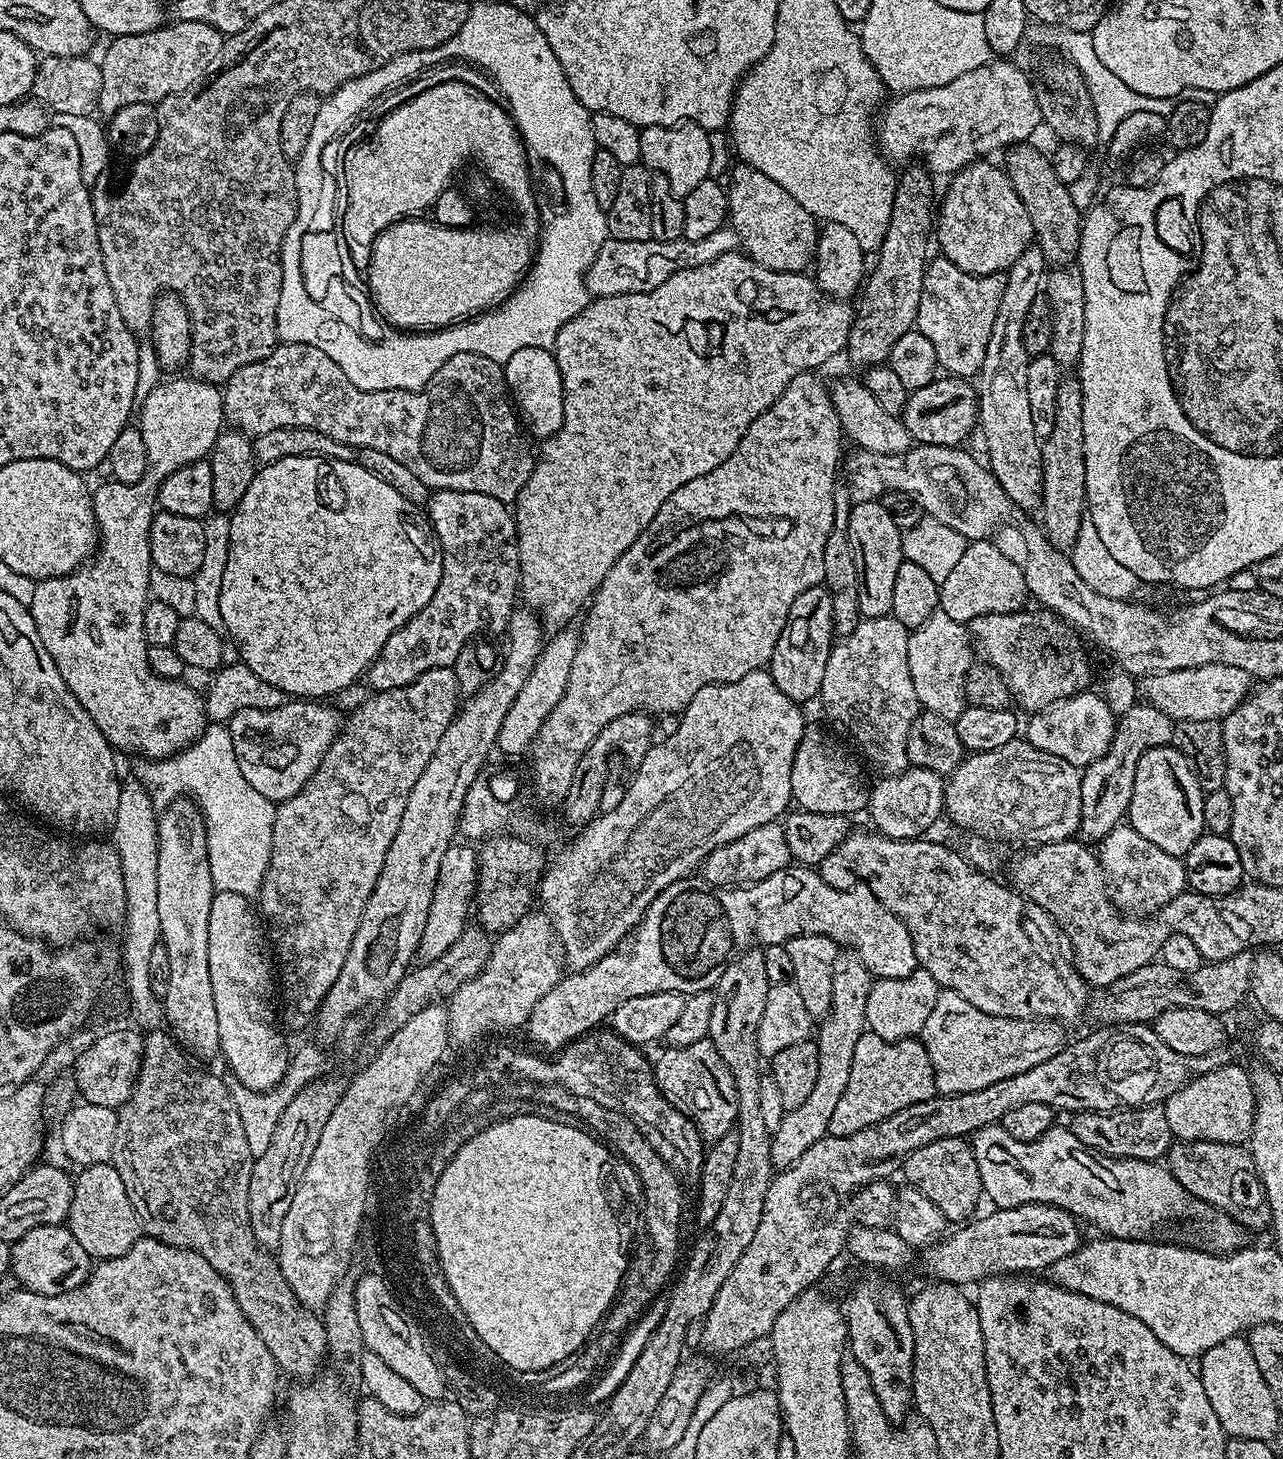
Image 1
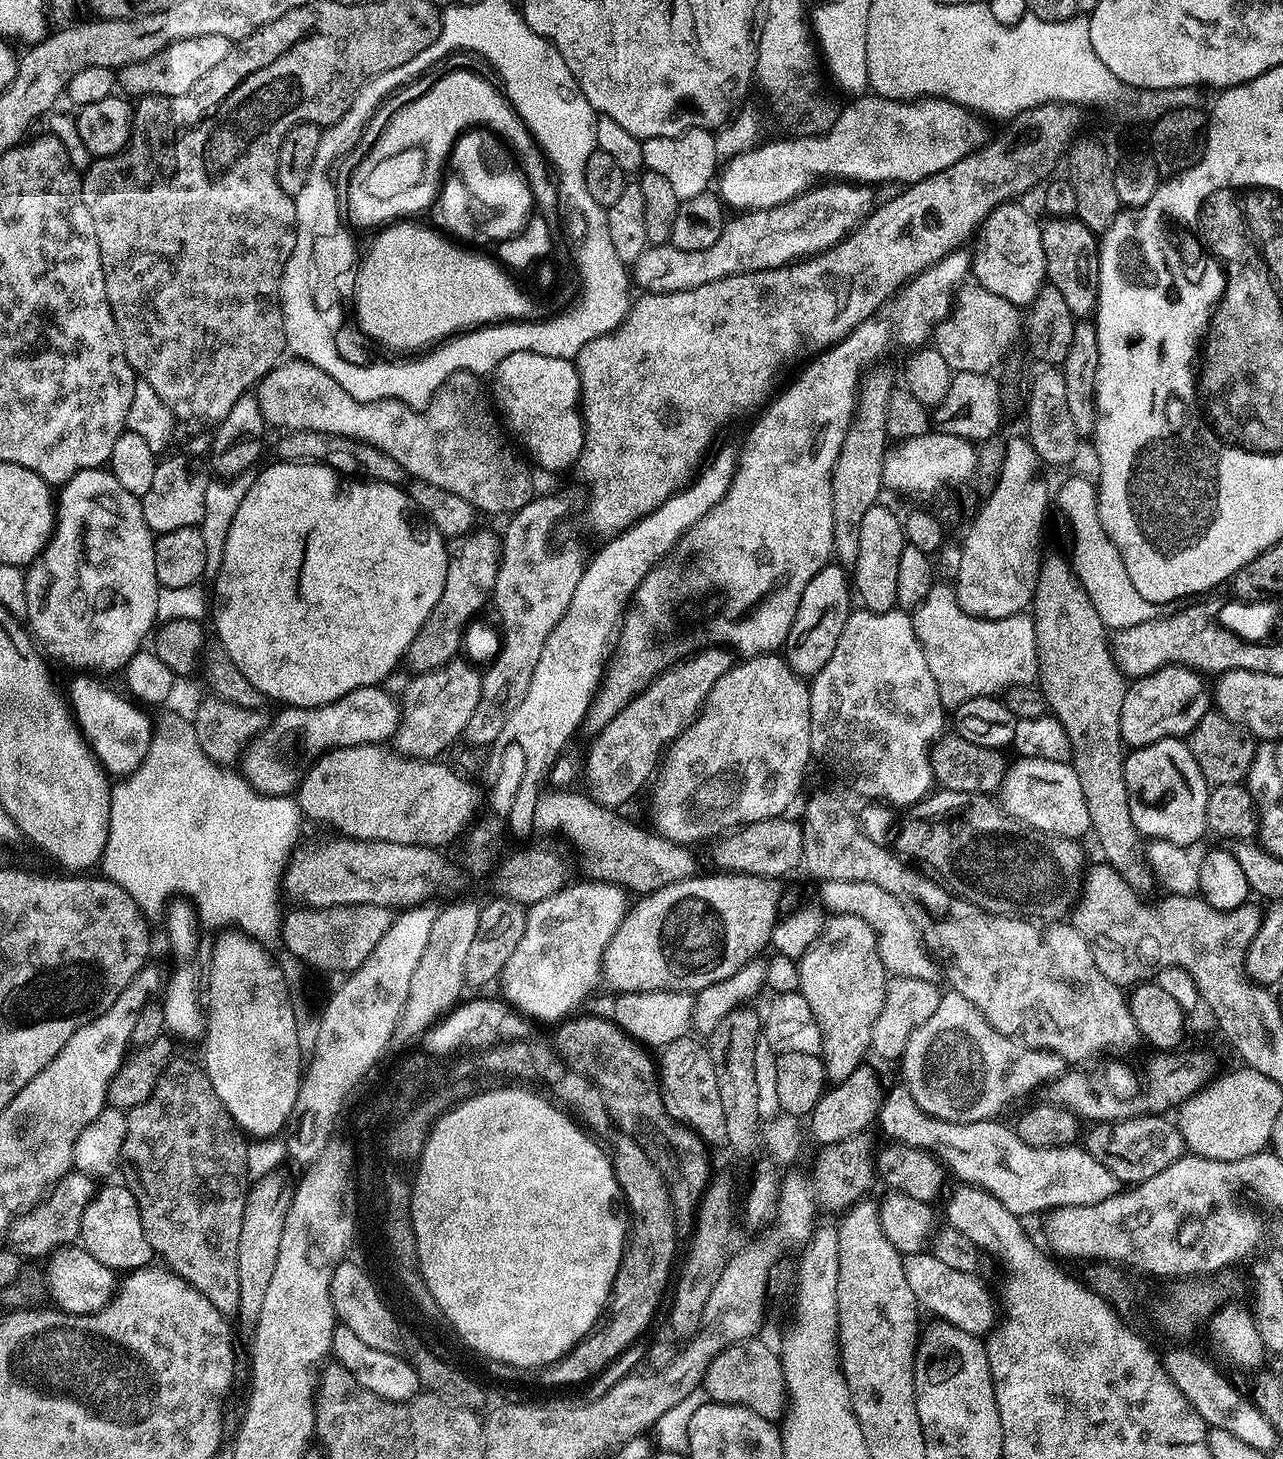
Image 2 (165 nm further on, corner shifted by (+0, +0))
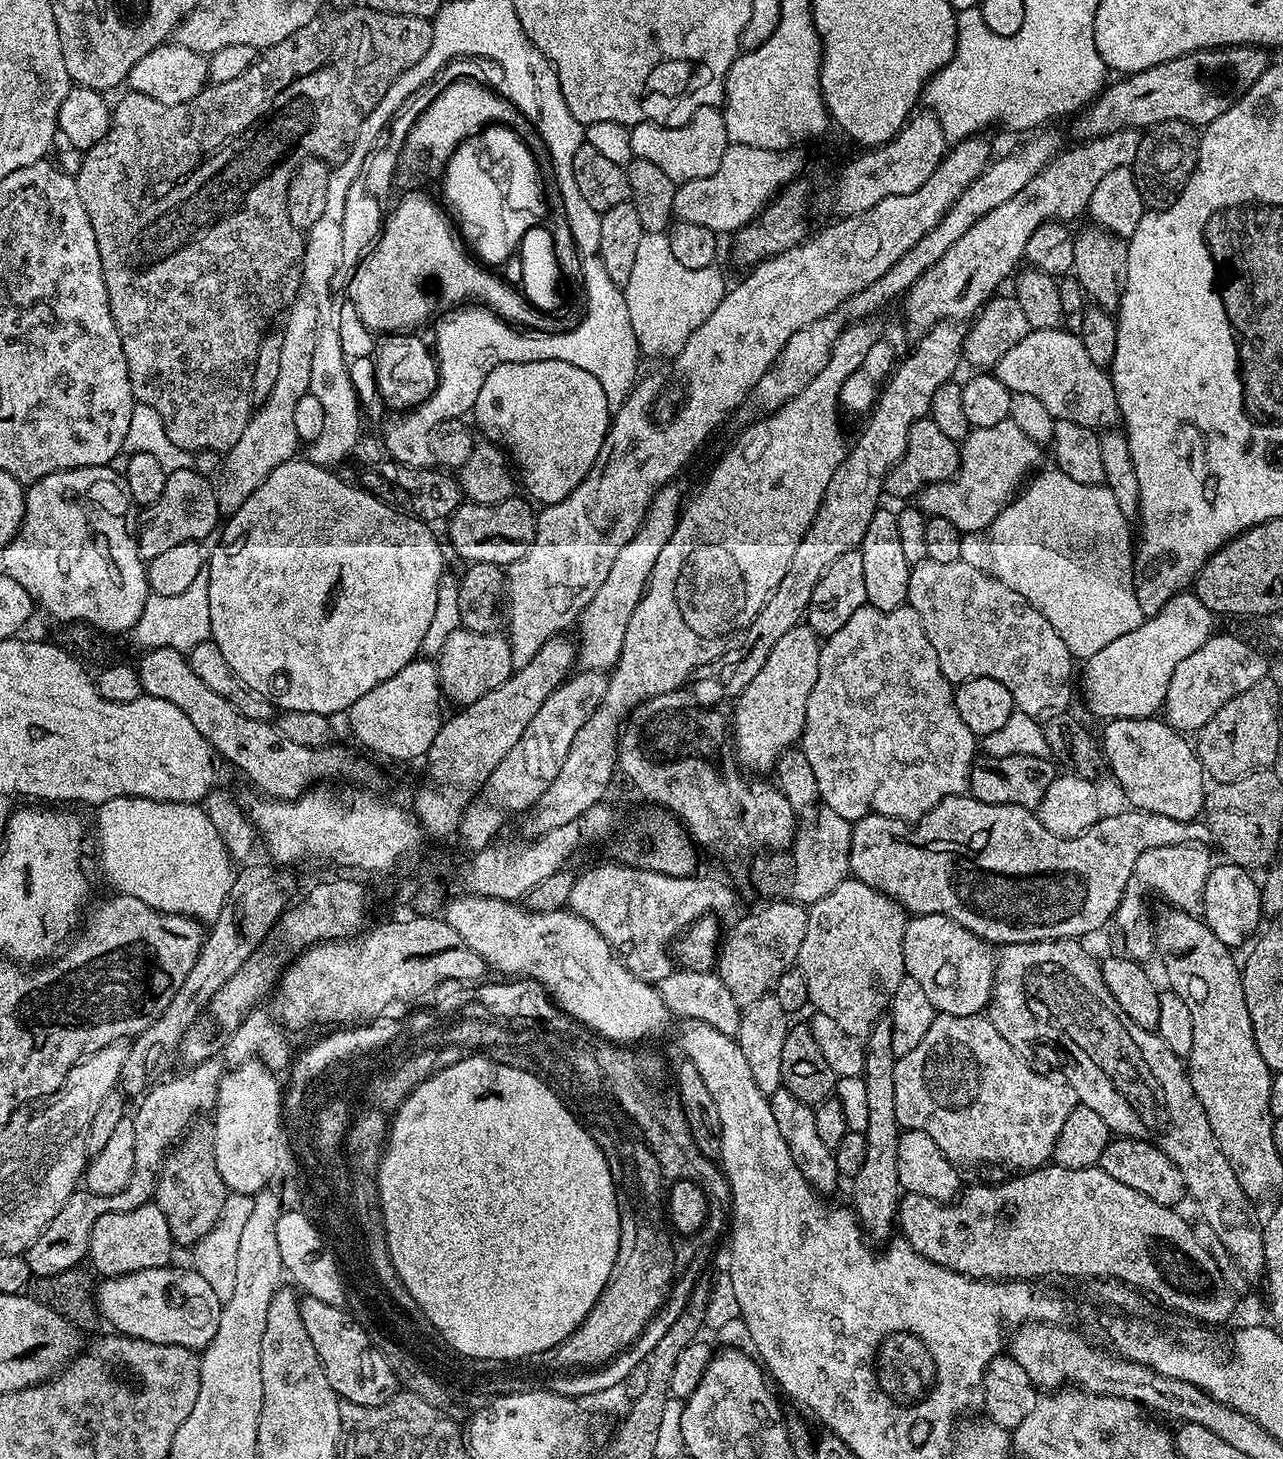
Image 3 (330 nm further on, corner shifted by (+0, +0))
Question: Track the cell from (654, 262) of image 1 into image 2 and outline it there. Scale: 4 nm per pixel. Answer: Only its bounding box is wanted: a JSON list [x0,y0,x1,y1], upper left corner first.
[634,182,876,293]

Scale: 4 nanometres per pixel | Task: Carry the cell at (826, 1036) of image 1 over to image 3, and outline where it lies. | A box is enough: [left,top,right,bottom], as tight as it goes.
[798,878,909,1038]

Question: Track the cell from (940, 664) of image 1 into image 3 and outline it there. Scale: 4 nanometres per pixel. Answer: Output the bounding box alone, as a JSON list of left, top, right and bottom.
[907,559,1074,718]

